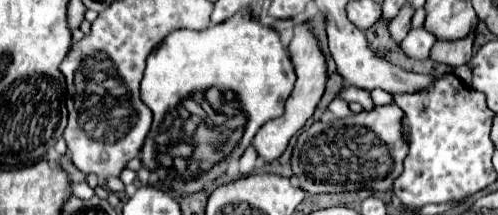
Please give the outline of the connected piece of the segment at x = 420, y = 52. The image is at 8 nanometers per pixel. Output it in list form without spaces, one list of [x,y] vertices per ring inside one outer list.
[[[425,27],[411,29],[409,35],[401,41],[403,51],[413,59],[427,59],[433,45],[435,45],[435,35]]]

